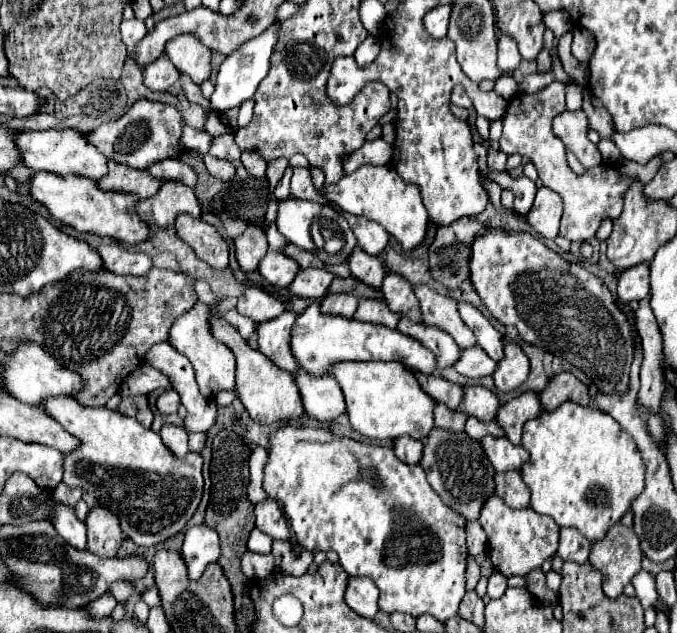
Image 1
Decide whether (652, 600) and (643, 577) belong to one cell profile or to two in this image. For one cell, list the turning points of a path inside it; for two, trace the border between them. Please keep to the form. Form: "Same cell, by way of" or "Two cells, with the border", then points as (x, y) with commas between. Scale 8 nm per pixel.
Same cell, by way of (645, 589)

